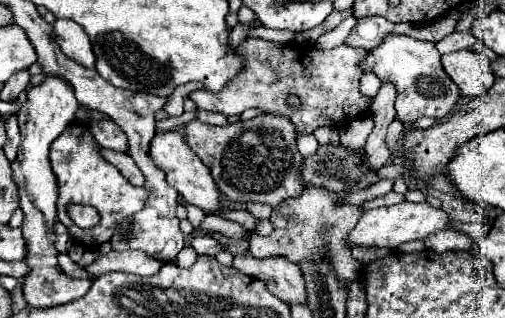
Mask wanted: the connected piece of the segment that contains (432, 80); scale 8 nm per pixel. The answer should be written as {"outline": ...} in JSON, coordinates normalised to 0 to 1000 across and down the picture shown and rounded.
{"outline":[[[764,107],[756,138],[737,151],[713,195],[717,226],[745,233],[756,258],[772,258],[784,277],[784,365],[808,390],[832,365],[879,371],[911,308],[907,270],[883,239],[871,201],[871,164],[855,132],[820,126],[800,107]]]}

